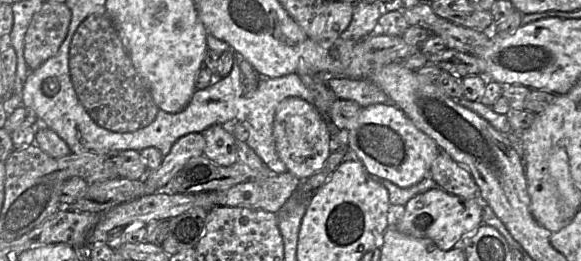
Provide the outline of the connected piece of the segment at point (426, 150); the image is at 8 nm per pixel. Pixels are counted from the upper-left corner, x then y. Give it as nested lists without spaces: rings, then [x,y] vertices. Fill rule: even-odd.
[[[393,103],[375,104],[363,108],[354,127],[348,131],[347,148],[349,152],[353,152],[355,158],[362,162],[370,175],[386,179],[400,188],[411,187],[429,177],[432,163],[441,152],[436,142],[419,130]]]

